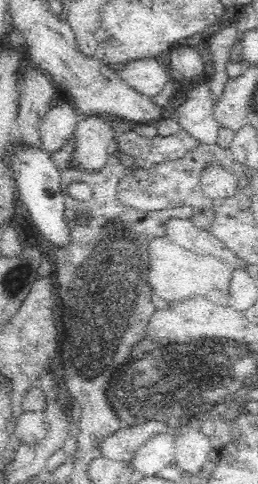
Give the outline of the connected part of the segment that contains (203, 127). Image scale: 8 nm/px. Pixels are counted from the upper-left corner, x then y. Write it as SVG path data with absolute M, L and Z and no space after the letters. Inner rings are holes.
M209 77L188 92L187 99L173 110L173 116L182 130L193 136L199 144L215 144L220 127L212 111Z

